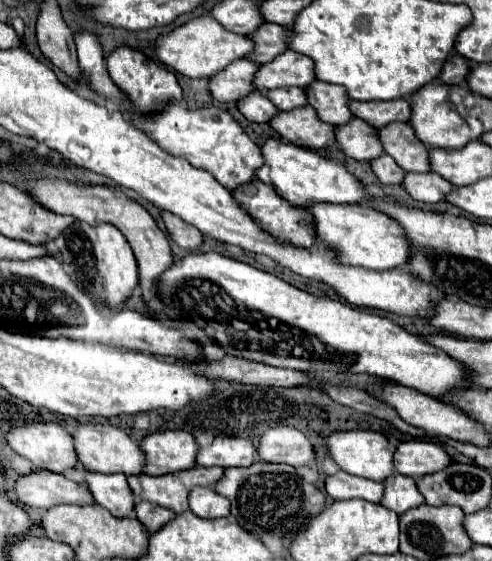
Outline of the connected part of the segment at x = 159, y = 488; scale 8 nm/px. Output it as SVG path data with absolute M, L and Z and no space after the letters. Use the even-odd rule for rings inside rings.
M200 467L168 473L168 475L130 475L128 487L134 497L156 503L160 507L172 509L174 513L182 513L188 509L188 493L192 487L214 487L222 477L224 469L220 467Z

